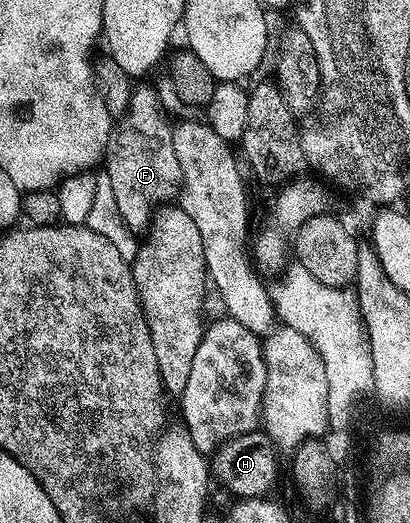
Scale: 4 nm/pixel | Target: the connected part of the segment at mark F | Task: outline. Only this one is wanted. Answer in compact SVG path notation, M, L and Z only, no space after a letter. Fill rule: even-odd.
M134 88L129 110L124 117L116 122L113 136L109 138L109 146L105 149L103 172L110 176L116 206L119 207L119 214L125 220L126 227L129 230L148 230L158 210L168 206L170 203L176 202L182 191L179 161L176 159L175 150L172 146L174 126L168 120L170 118L161 108L156 88Z

